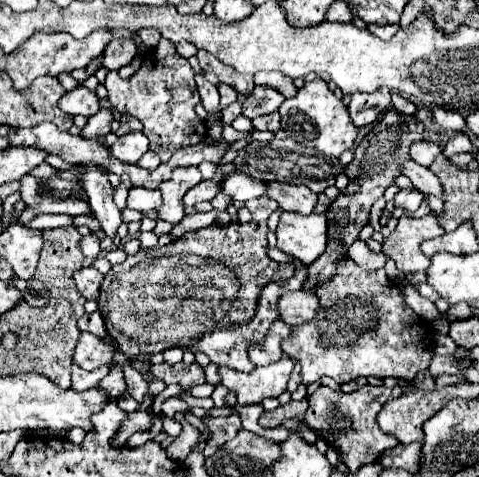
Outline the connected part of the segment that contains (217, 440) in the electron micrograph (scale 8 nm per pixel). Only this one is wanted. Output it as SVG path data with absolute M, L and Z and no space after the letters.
M231 414L227 418L207 418L207 428L211 430L211 440L205 446L205 456L211 456L221 444L229 442L241 430L241 418Z

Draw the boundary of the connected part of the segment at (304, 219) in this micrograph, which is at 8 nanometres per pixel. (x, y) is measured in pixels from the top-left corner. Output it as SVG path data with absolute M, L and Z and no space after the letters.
M281 212L275 234L279 250L295 256L303 264L311 264L327 246L327 218L315 212L309 216Z

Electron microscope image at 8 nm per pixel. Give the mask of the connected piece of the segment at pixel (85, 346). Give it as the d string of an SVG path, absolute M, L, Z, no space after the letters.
M81 332L79 342L75 346L75 364L79 364L83 370L97 370L105 364L111 362L115 350L109 350L109 346L105 346L105 342L101 342L101 338L97 338L95 334L89 332Z

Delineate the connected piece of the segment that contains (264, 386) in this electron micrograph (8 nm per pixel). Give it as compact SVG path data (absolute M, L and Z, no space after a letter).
M281 358L275 364L265 368L255 368L253 372L245 374L227 366L221 366L217 372L221 376L221 384L229 388L237 396L237 404L259 404L263 398L277 398L285 392L289 374L293 370L293 360Z

